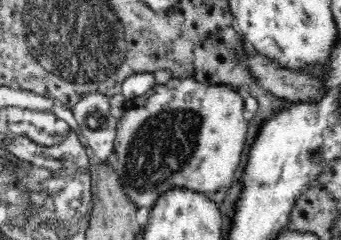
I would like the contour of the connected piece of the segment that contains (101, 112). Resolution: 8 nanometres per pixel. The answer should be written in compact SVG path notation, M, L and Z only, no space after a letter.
M88 92L69 107L93 152L102 160L113 154L117 119L110 113L110 97Z

